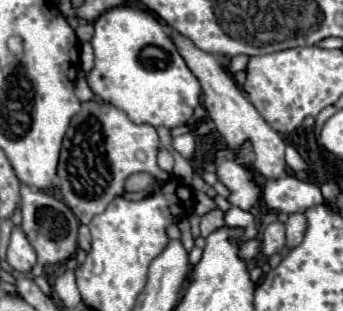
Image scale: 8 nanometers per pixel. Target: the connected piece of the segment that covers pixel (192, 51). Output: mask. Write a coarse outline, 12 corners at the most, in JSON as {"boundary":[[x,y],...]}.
{"boundary":[[177,36],[203,106],[233,152],[251,142],[251,170],[287,172],[285,142],[241,94],[219,58]]}

